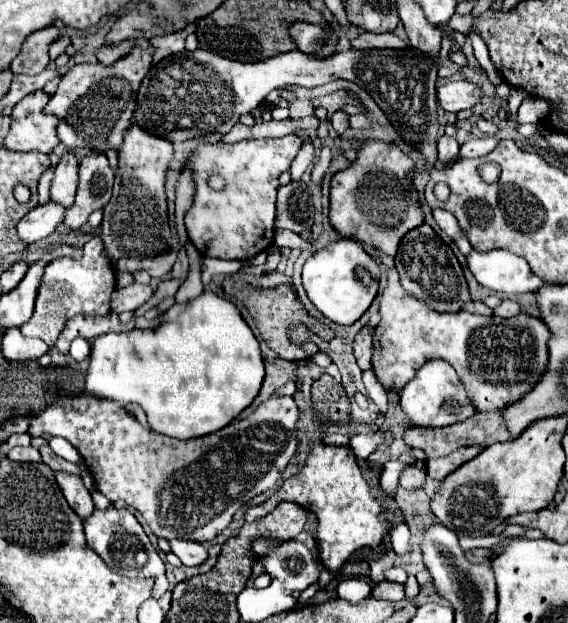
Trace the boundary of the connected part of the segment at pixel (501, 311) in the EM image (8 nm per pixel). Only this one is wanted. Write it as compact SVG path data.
M503 299L503 303L495 309L495 315L497 315L497 317L505 317L505 319L515 317L515 315L519 315L519 313L523 313L523 309L521 309L521 305L519 305L517 301L513 301L513 299Z

